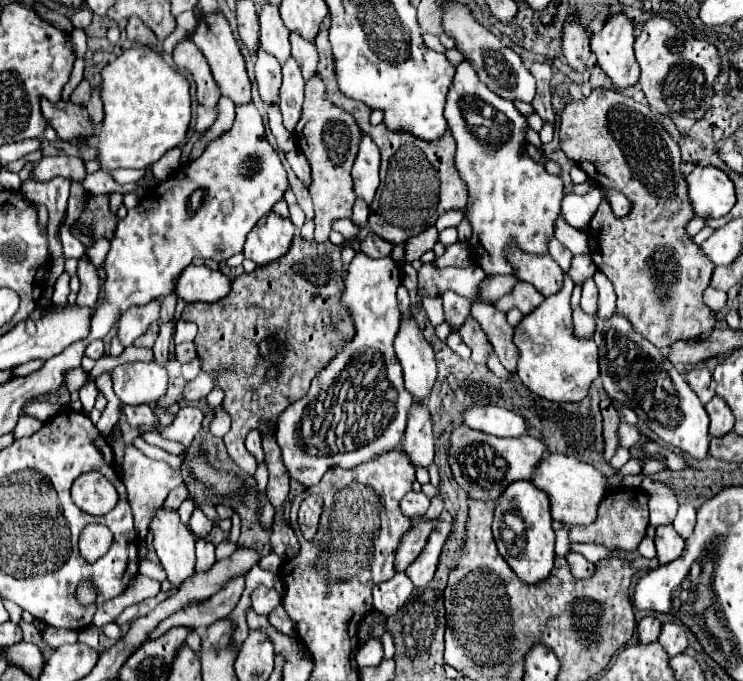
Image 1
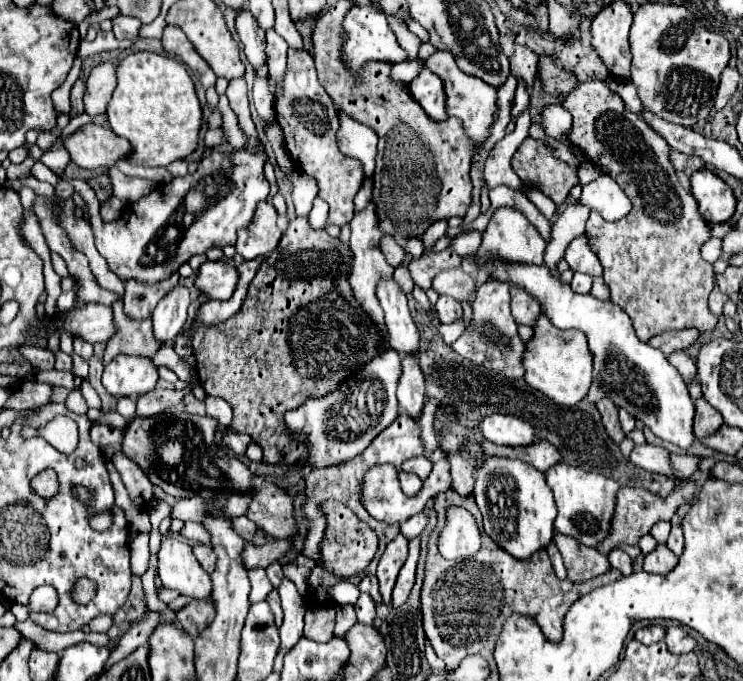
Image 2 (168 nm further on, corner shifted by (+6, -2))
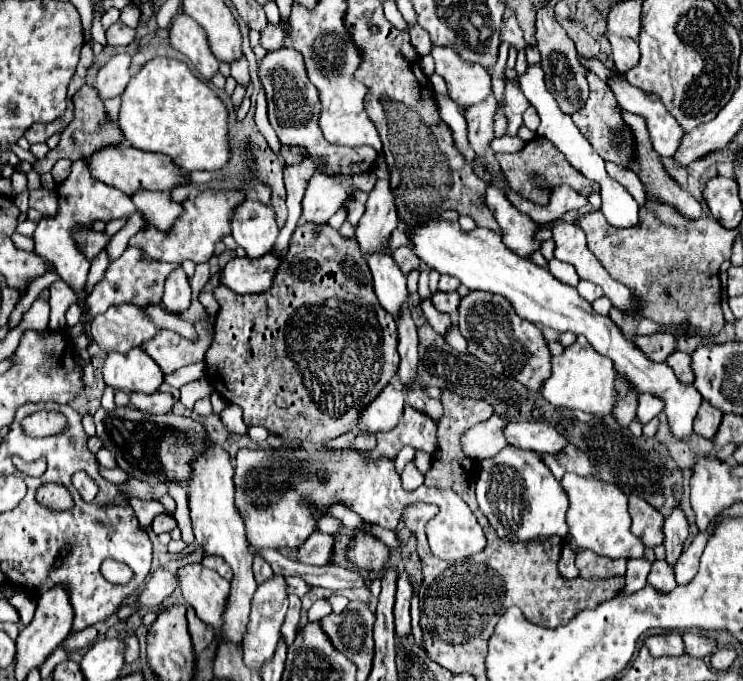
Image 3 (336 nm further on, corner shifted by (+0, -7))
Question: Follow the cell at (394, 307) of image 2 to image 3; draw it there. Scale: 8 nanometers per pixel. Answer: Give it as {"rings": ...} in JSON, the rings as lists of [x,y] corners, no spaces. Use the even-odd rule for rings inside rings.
{"rings":[[[374,252],[366,258],[372,278],[374,278],[374,292],[390,314],[398,314],[400,308],[408,300],[408,290],[406,290],[406,276],[400,272],[396,262],[392,260],[390,254]]]}

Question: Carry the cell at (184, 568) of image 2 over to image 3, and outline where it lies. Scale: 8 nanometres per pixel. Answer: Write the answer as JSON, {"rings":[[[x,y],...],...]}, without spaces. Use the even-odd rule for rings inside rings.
{"rings":[[[192,564],[180,570],[180,588],[184,600],[196,610],[200,620],[214,630],[222,630],[222,614],[228,604],[230,582],[202,564]]]}

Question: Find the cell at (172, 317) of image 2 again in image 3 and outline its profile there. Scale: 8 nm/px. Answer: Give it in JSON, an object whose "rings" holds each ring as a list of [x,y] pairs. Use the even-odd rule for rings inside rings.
{"rings":[[[182,266],[172,270],[164,282],[164,304],[170,312],[184,312],[190,308],[190,284]]]}

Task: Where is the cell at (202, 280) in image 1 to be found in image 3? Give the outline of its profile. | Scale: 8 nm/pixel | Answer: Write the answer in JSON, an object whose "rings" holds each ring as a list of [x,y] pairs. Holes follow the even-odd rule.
{"rings":[[[268,252],[256,260],[232,258],[222,270],[222,284],[236,294],[260,294],[272,286],[282,256]]]}

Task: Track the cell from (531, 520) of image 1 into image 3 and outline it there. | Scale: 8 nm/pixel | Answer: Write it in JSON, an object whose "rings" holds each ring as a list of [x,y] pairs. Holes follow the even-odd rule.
{"rings":[[[508,444],[496,456],[482,460],[476,482],[476,498],[480,510],[488,516],[500,538],[526,542],[552,534],[566,538],[568,534],[568,496],[560,482],[552,476],[550,468],[532,450],[522,450]]]}

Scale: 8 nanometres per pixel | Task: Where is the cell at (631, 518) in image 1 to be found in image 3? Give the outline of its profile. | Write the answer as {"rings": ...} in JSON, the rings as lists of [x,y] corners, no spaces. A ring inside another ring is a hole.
{"rings":[[[630,496],[628,512],[632,516],[632,532],[644,542],[646,548],[664,542],[664,532],[662,532],[664,516],[656,508],[652,508],[644,498]]]}

